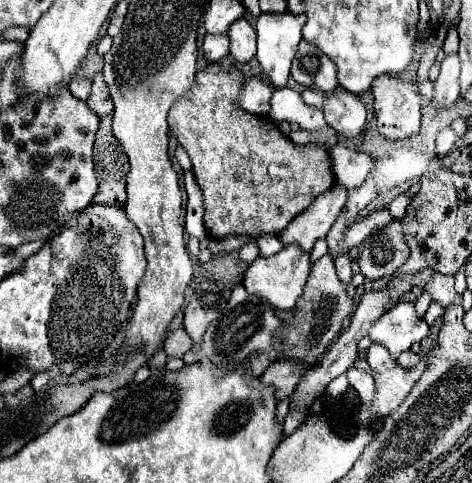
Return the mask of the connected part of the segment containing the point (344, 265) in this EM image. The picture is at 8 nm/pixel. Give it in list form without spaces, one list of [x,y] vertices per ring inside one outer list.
[[[342,254],[342,256],[338,256],[338,260],[334,260],[334,264],[336,264],[338,278],[342,280],[342,284],[344,284],[344,286],[348,286],[348,284],[352,282],[352,270],[350,270],[352,260],[348,258],[348,254]]]

